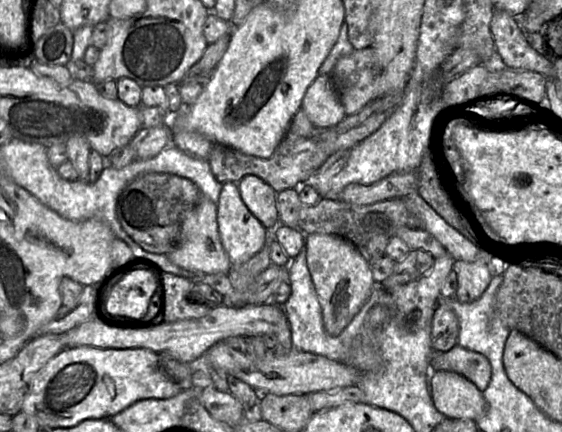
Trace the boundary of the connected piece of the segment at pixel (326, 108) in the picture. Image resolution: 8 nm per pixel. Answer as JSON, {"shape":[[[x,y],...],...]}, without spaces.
{"shape":[[[331,74],[319,75],[311,83],[303,98],[302,109],[321,130],[335,126],[346,116]]]}

